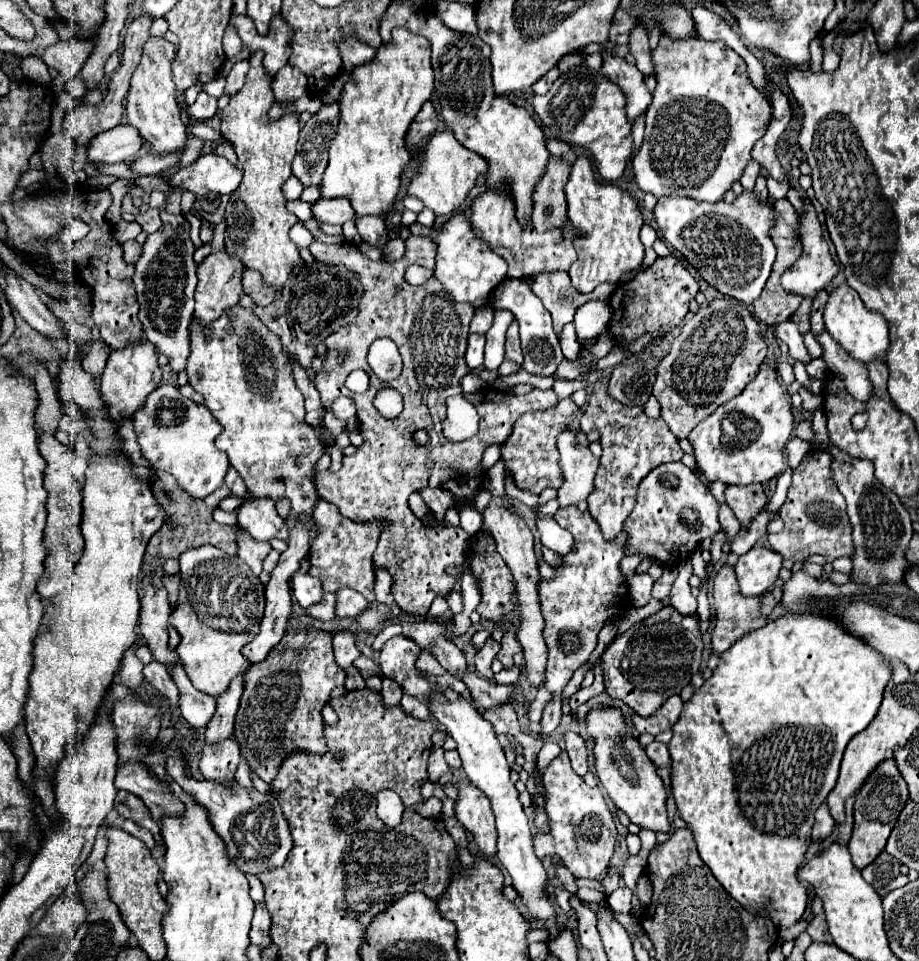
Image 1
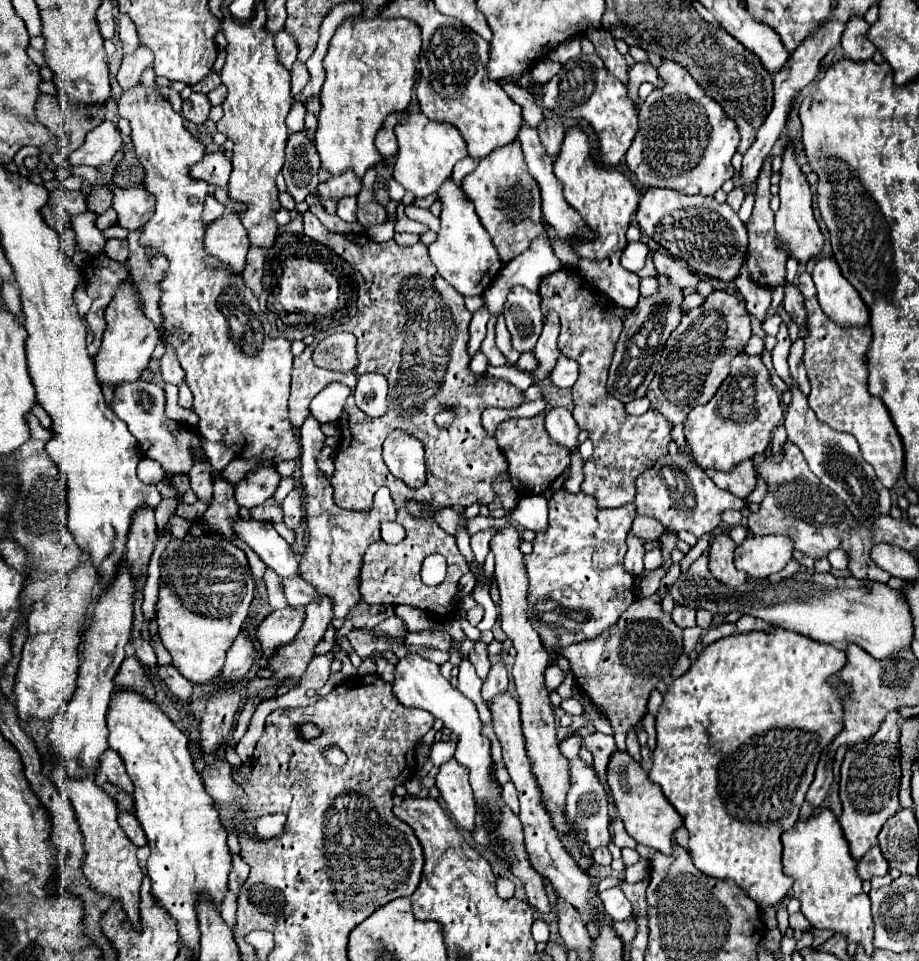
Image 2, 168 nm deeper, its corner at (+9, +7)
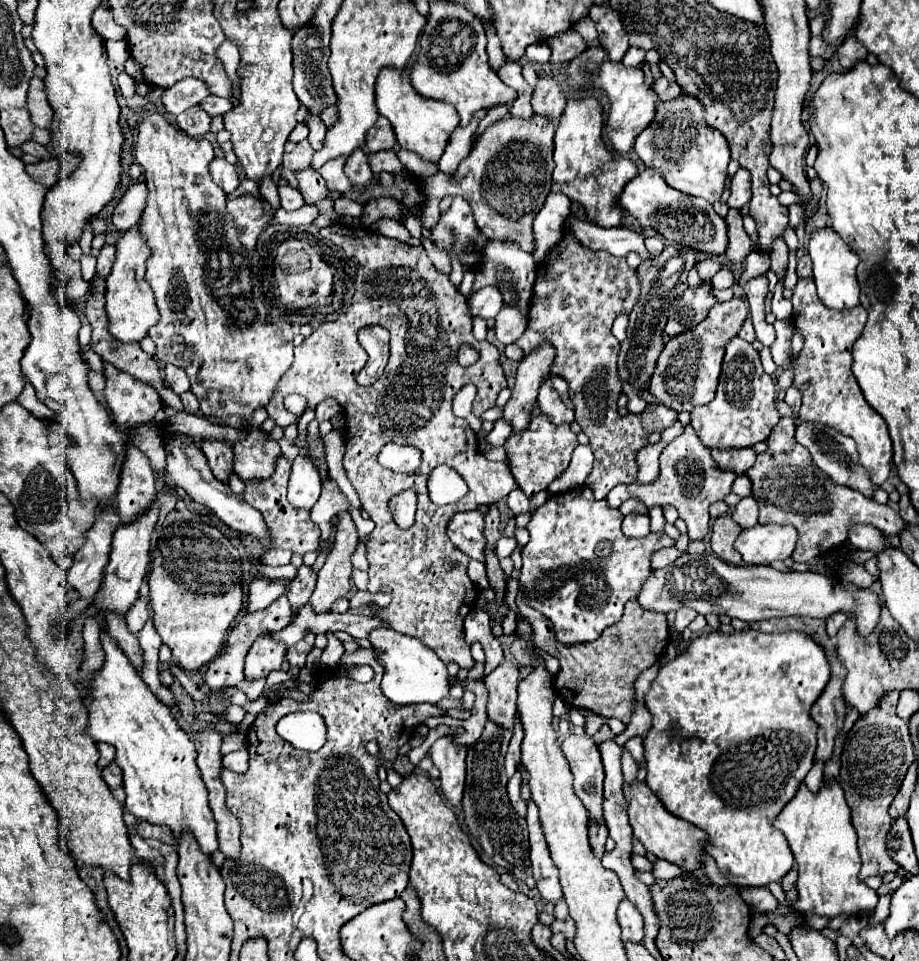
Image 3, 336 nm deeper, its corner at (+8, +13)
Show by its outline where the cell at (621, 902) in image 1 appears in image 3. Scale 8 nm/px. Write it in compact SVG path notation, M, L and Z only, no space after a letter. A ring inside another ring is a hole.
M624 899L618 907L618 923L622 929L622 943L642 943L644 939L644 927L642 927L642 915L636 911L636 907Z

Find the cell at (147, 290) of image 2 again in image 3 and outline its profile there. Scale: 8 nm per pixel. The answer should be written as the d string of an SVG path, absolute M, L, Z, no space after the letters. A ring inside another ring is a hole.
M166 365L164 369L164 379L166 379L166 385L176 393L176 395L182 395L186 391L190 391L190 383L188 383L188 375L182 373L178 367L174 365Z

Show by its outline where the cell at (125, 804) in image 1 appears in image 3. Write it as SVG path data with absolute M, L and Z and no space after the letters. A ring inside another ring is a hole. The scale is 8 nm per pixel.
M110 763L110 765L102 771L102 777L104 777L106 785L108 785L112 791L122 785L122 771L120 771L120 767L118 767L116 763Z

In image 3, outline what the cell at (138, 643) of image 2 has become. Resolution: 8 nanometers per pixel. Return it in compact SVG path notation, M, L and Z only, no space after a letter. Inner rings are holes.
M138 597L136 603L132 603L132 611L128 611L128 615L126 615L128 629L132 633L138 633L144 627L144 623L146 623L148 617L150 617L150 613L148 613L148 601L144 597Z

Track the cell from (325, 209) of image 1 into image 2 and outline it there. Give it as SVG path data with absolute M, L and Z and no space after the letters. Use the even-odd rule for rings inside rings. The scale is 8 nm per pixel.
M347 171L339 177L331 177L329 181L325 181L323 185L319 185L317 195L323 199L331 199L331 201L339 201L341 197L347 195L357 195L361 191L361 179L355 177L353 171Z

